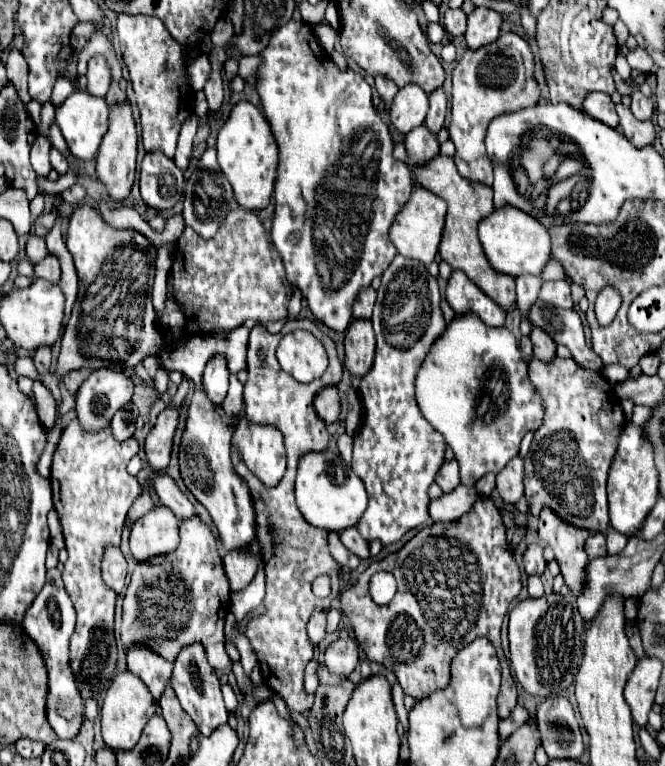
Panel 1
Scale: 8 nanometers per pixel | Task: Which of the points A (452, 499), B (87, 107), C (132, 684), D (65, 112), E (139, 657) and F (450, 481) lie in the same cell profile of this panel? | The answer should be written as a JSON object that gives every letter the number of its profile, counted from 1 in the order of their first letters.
{"A":1,"B":2,"C":3,"D":2,"E":4,"F":5}

